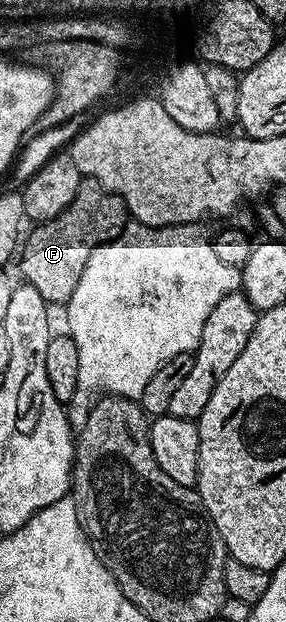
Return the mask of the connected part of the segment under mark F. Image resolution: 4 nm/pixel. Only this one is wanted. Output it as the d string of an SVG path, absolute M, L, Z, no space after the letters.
M81 179L78 194L74 194L74 202L70 202L70 206L66 206L66 210L62 210L62 214L58 214L52 220L37 223L33 227L36 229L28 237L23 237L24 257L20 260L20 272L24 275L23 283L34 286L34 290L38 290L38 294L48 301L49 305L67 305L74 294L74 286L78 286L78 278L82 278L82 270L86 270L86 258L90 258L90 254L98 246L121 239L125 235L124 227L127 224L130 224L130 213L121 196L114 194L109 188L102 187L96 180Z

